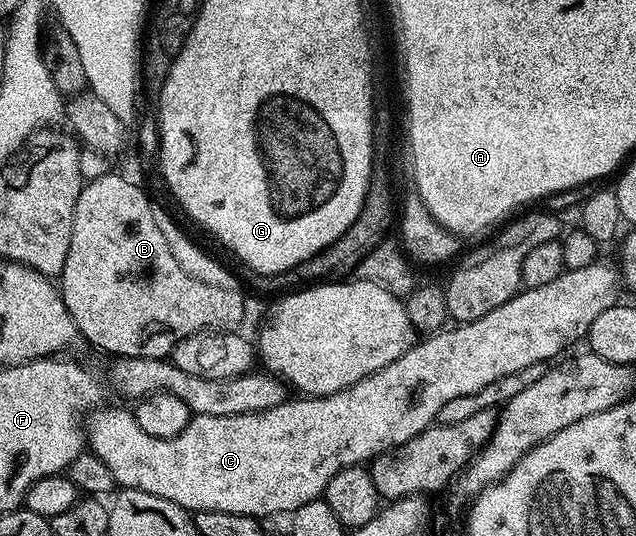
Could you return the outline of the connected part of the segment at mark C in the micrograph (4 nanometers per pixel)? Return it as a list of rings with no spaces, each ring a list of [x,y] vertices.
[[[599,261],[584,265],[584,269],[565,270],[556,281],[548,281],[548,285],[525,288],[504,301],[504,305],[492,309],[492,313],[484,313],[484,317],[476,321],[451,326],[415,342],[404,357],[331,395],[294,397],[298,399],[291,398],[267,411],[247,415],[196,415],[171,439],[157,439],[152,433],[144,433],[133,410],[103,406],[88,419],[89,450],[112,469],[112,477],[119,488],[164,497],[164,501],[172,501],[191,513],[219,511],[255,517],[293,513],[300,505],[323,498],[328,481],[332,481],[340,469],[373,461],[394,447],[404,445],[404,441],[412,441],[412,437],[437,420],[440,409],[444,409],[448,401],[468,397],[468,393],[476,393],[505,375],[515,375],[537,363],[557,360],[561,356],[558,354],[569,343],[585,340],[592,321],[602,310],[619,302],[620,271],[611,263]]]

